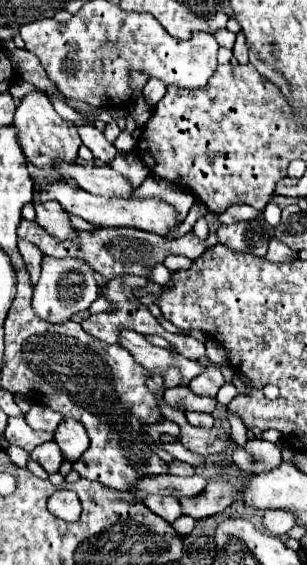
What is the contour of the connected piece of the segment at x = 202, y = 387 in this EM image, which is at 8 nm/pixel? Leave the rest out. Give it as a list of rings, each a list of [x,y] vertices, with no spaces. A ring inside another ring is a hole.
[[[200,357],[198,361],[204,363],[204,371],[190,381],[190,389],[196,395],[204,395],[204,397],[216,399],[218,389],[224,385],[224,375],[222,375],[220,367],[214,361],[210,361],[208,357]]]

